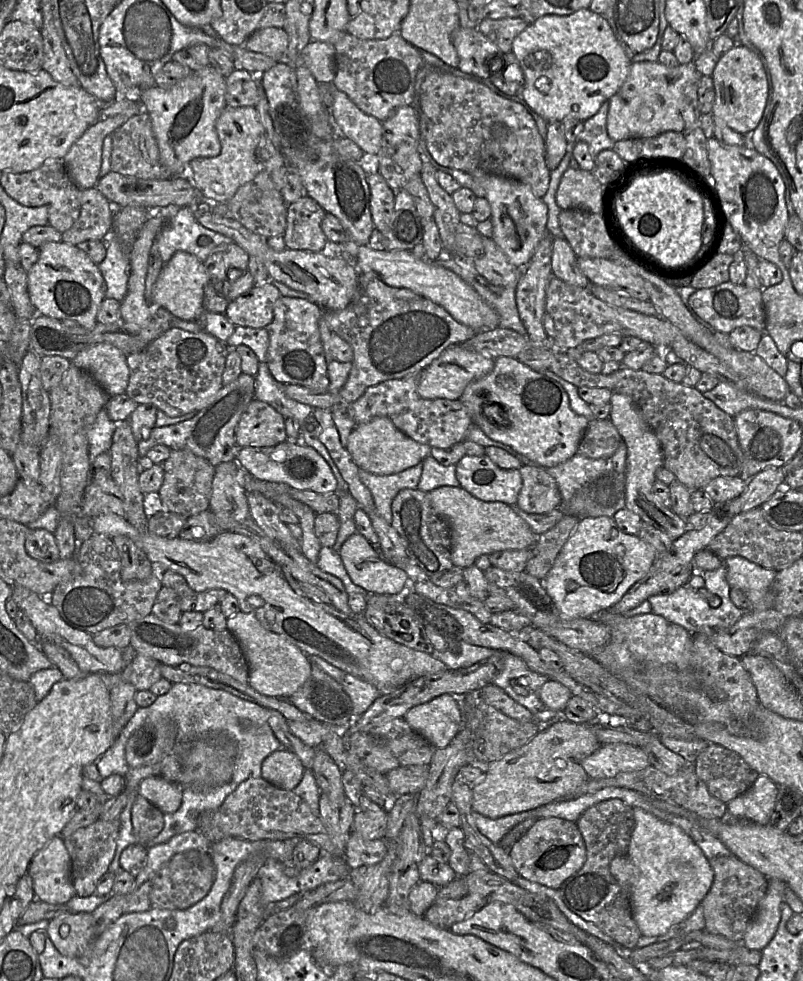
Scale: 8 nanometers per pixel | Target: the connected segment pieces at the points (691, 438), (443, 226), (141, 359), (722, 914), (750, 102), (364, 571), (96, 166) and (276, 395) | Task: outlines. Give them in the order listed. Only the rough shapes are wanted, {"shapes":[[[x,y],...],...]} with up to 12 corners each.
{"shapes":[[[552,344],[515,358],[577,388],[629,396],[690,490],[741,475],[734,417],[695,387],[608,375]],[[426,161],[420,176],[434,206],[444,254],[454,254],[461,212]],[[171,328],[126,357],[125,395],[170,417],[223,387],[228,347]],[[733,855],[712,858],[705,930],[741,943],[768,878]],[[736,44],[712,74],[712,116],[746,136],[768,99],[761,58]],[[357,532],[339,555],[370,593],[409,589],[406,572]],[[129,119],[99,120],[70,148],[64,165],[80,189],[100,179],[104,139]],[[259,362],[254,398],[302,424],[314,408],[289,398],[290,384]]]}

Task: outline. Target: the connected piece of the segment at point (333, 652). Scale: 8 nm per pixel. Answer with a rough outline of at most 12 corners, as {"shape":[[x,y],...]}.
{"shape":[[106,513],[131,539],[196,592],[240,610],[380,694],[447,666],[311,599],[250,537],[140,531]]}

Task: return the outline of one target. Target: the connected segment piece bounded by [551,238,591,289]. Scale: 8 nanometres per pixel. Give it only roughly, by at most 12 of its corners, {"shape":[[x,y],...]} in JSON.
{"shape":[[554,238],[552,275],[588,288],[590,280],[565,238]]}

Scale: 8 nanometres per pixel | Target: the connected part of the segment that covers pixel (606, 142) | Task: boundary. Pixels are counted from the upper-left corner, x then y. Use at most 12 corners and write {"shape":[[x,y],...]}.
{"shape":[[609,102],[584,121],[578,142],[594,159],[615,141],[607,133]]}

